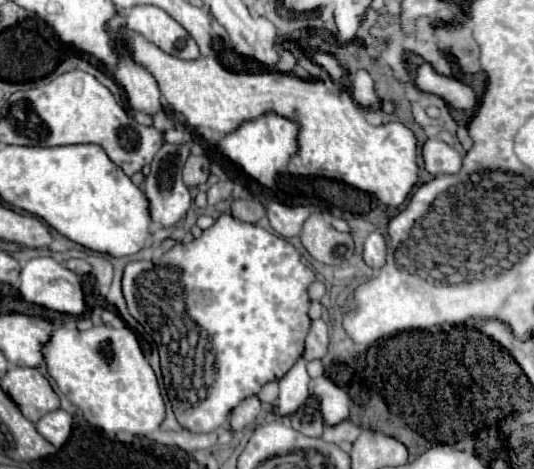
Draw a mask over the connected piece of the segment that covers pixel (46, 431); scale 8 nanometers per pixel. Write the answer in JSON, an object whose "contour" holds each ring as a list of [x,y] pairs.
{"contour":[[[54,410],[36,422],[36,430],[54,446],[60,448],[72,430],[72,416],[64,410]]]}

